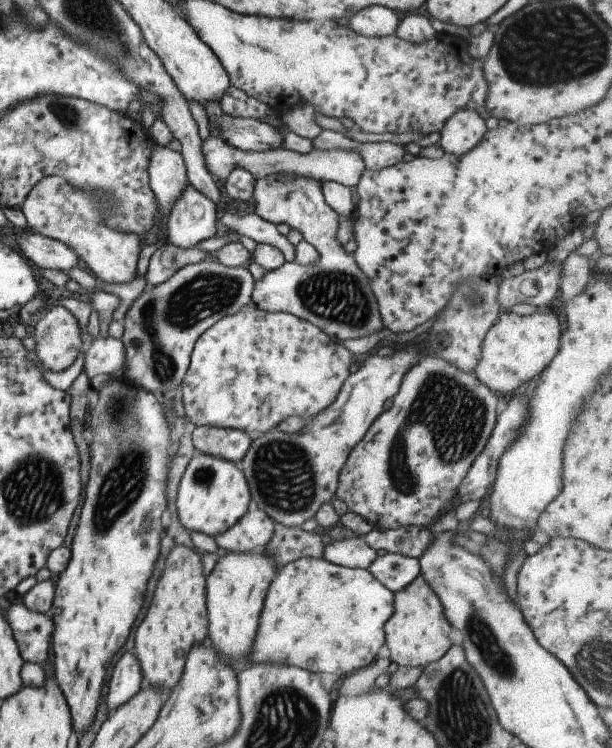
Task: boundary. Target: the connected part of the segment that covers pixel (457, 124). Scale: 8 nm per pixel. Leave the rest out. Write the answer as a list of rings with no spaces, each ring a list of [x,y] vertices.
[[[462,109],[453,114],[439,132],[439,146],[444,154],[461,157],[477,147],[487,128],[475,111]]]

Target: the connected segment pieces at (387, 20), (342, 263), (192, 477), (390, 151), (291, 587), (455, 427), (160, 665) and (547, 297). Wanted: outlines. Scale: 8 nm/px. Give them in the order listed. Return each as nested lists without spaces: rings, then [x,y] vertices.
[[[369,6],[353,14],[349,20],[352,32],[366,38],[392,36],[397,29],[400,16],[381,6]]]
[[[272,173],[255,179],[252,189],[254,214],[270,224],[285,223],[296,230],[317,251],[319,260],[313,267],[285,262],[280,268],[268,271],[254,282],[251,302],[268,312],[288,313],[317,326],[331,339],[343,340],[365,336],[383,328],[377,304],[367,278],[335,240],[339,216],[325,204],[322,182],[301,175]]]
[[[198,452],[186,465],[175,497],[176,518],[183,528],[212,538],[234,526],[252,505],[245,476],[238,464]]]
[[[389,142],[357,144],[357,151],[362,157],[364,168],[370,172],[382,170],[402,161],[405,153],[402,146]]]
[[[302,557],[289,562],[278,571],[269,584],[260,613],[257,633],[252,645],[252,652],[249,653],[247,667],[253,666],[253,664],[287,664],[287,666],[295,666],[295,668],[304,669],[305,672],[309,670],[309,672],[313,674],[319,674],[321,672],[321,674],[335,674],[335,676],[339,676],[338,678],[345,678],[345,676],[349,676],[349,673],[367,667],[375,662],[375,652],[383,644],[383,626],[394,612],[393,598],[394,594],[387,590],[387,588],[384,588],[381,582],[366,569],[341,567],[330,564],[322,558],[315,559],[312,557]]]
[[[423,356],[403,378],[397,395],[373,420],[361,441],[351,448],[338,475],[334,498],[377,529],[425,527],[454,504],[456,489],[471,462],[483,450],[497,420],[497,394],[489,392],[472,373],[462,372],[440,357]]]
[[[178,545],[164,561],[164,570],[152,594],[147,614],[135,628],[133,653],[141,668],[141,686],[161,688],[163,695],[169,694],[177,684],[185,665],[187,653],[194,645],[201,645],[208,637],[205,607],[206,580],[202,576],[200,552]]]
[[[545,262],[539,268],[535,270],[527,270],[521,272],[519,276],[513,276],[513,278],[504,278],[501,276],[501,280],[497,284],[496,291],[496,304],[499,306],[500,310],[510,310],[516,305],[527,304],[535,309],[540,306],[545,306],[549,304],[557,290],[560,290],[559,274],[561,272],[562,264],[557,264],[557,262]]]

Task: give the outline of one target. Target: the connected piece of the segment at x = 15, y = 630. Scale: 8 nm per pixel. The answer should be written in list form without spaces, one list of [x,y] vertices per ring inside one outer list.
[[[14,593],[6,597],[10,603],[5,610],[5,622],[11,628],[21,660],[35,664],[45,662],[51,646],[53,622],[43,614],[25,610],[22,601],[14,602]]]

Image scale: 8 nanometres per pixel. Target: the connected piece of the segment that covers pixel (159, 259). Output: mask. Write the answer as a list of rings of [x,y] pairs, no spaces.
[[[164,243],[158,247],[151,255],[145,272],[148,284],[146,286],[156,286],[167,281],[177,270],[189,264],[196,264],[209,258],[209,254],[198,249],[183,251]]]

